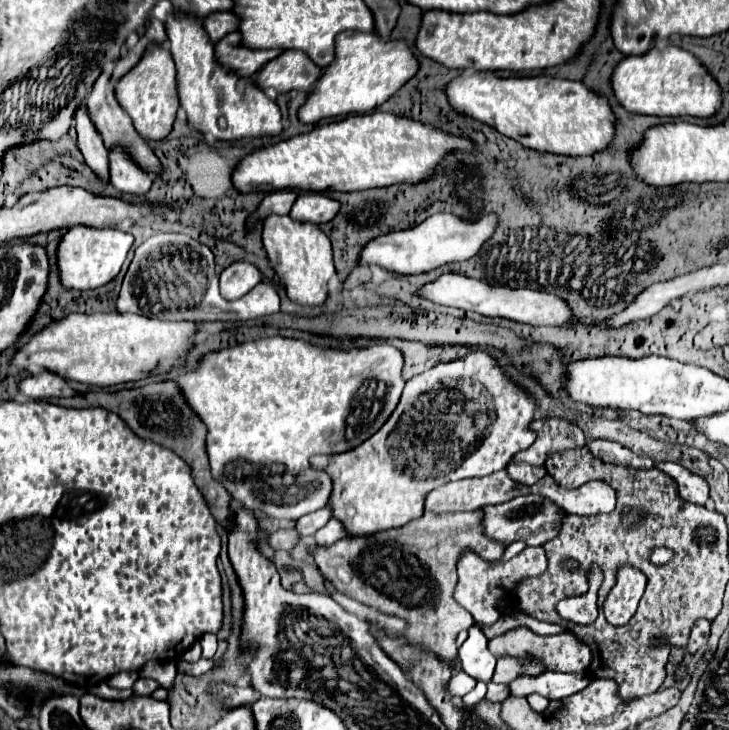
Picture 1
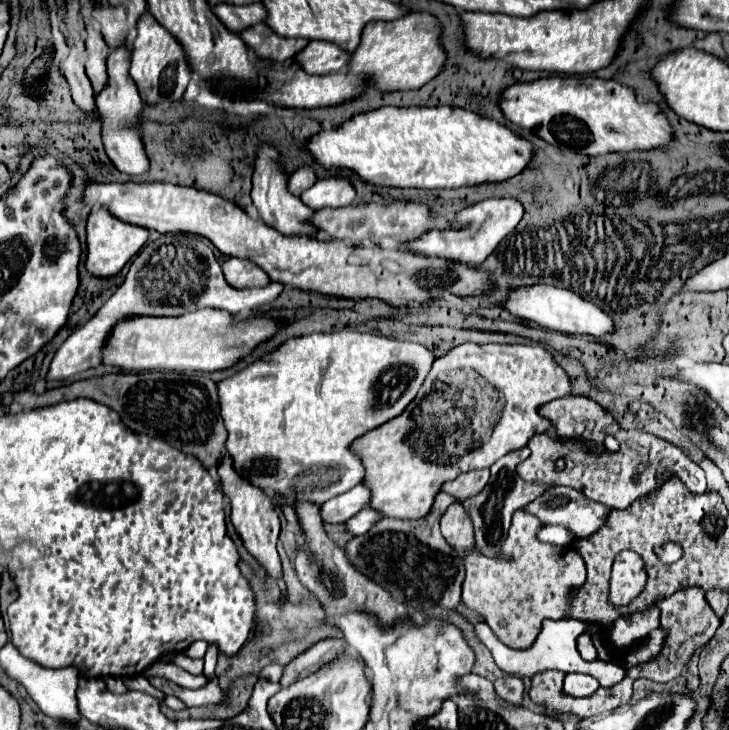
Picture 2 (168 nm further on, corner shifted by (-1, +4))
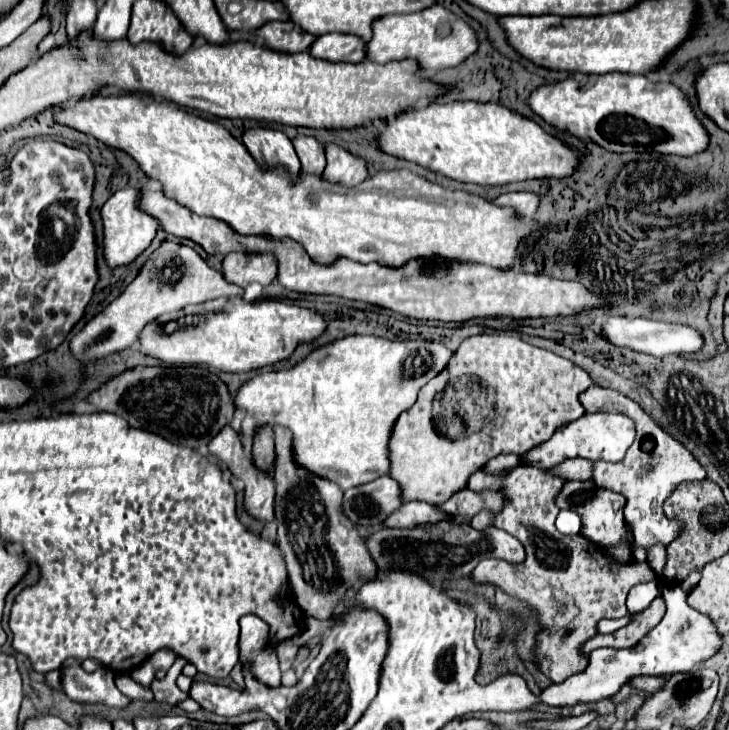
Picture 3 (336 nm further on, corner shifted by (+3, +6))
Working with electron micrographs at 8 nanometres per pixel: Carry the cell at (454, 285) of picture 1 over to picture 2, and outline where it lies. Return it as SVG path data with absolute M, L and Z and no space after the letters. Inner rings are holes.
M547 284L513 290L509 294L505 308L523 320L529 320L543 328L565 332L565 334L585 334L585 336L601 338L601 336L613 334L617 330L613 318L605 310L595 308L595 304L583 300L581 296L575 296L575 292L571 292L571 290L561 290L557 286L547 286Z

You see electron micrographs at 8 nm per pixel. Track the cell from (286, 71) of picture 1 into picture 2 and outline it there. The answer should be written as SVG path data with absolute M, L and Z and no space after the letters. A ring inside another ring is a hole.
M315 40L309 42L307 48L295 56L295 60L303 66L303 70L307 70L307 74L331 74L345 70L349 66L351 54L341 50L337 44Z

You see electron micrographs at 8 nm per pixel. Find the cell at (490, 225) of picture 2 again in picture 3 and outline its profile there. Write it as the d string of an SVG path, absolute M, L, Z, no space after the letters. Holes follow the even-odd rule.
M509 192L509 194L497 196L493 202L499 206L513 206L517 218L531 218L537 210L539 196L531 192Z

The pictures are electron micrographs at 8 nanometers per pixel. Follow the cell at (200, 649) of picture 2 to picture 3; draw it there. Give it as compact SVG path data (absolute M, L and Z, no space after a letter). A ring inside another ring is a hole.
M177 657L163 680L153 680L151 690L153 690L153 696L155 696L157 702L167 702L167 704L173 706L179 700L187 698L187 694L181 692L176 685L176 679L182 673L182 669L187 663L186 659Z

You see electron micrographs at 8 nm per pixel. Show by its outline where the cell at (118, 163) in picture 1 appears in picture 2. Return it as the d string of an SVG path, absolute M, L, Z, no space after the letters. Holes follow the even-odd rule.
M121 44L113 48L107 56L107 84L105 88L95 94L97 110L101 112L103 120L103 144L105 150L115 164L115 168L123 174L143 174L149 168L149 160L145 156L143 144L139 140L139 122L141 122L141 108L143 102L135 88L135 82L129 76L129 62L131 62L131 48Z

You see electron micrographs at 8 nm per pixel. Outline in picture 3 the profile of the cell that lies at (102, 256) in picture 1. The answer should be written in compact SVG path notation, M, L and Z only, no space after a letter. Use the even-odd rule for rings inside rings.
M127 188L115 192L101 208L101 222L103 222L103 256L111 268L127 266L133 262L155 238L157 232L157 220L147 216L137 208L137 196L139 190Z

